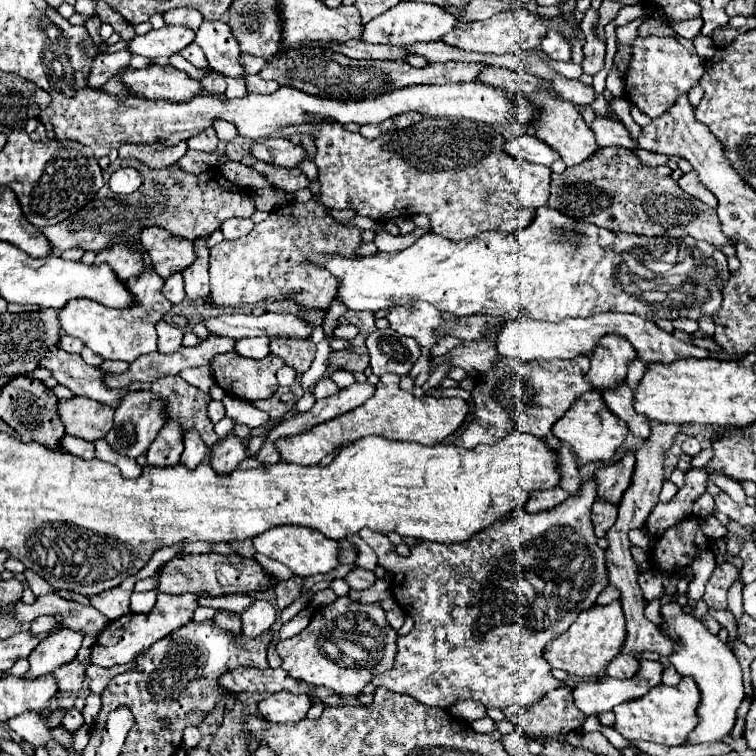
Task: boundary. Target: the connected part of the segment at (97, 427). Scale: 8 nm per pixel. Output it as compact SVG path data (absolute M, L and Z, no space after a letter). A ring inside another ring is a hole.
M74 396L72 400L60 400L60 416L66 426L66 434L82 440L100 440L114 424L114 408L106 408L90 398Z

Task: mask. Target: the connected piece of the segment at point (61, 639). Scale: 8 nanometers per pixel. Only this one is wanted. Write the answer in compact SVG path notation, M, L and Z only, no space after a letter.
M62 628L48 636L44 642L40 642L34 652L30 654L30 670L22 676L24 680L34 680L38 676L50 674L62 664L68 664L70 660L76 658L80 646L82 646L82 634Z

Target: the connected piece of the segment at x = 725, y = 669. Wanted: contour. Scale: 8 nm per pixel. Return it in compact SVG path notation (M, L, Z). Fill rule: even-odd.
M664 604L662 606L662 618L664 628L670 632L672 638L680 638L676 644L676 652L670 656L672 666L682 676L692 676L700 690L700 706L698 706L698 726L690 732L692 742L722 742L730 734L736 722L736 710L740 708L744 700L744 686L742 686L742 668L732 654L732 650L718 640L718 636L712 636L706 626L696 620L692 614L684 612L678 604Z

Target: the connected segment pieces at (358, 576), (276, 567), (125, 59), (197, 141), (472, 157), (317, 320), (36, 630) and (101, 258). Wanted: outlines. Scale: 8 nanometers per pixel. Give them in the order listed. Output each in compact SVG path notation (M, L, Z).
M356 566L356 568L346 576L346 582L350 584L352 590L366 590L366 588L370 588L370 586L376 582L376 576L374 576L374 572L362 570L360 566Z
M256 553L254 558L265 569L266 572L280 580L288 580L294 576L293 572L284 564L272 560L262 554Z
M126 50L114 52L114 54L100 54L94 64L92 64L92 72L90 72L90 84L94 86L102 86L106 84L106 80L110 76L116 76L120 70L130 68L130 58L132 54Z
M206 128L206 132L200 132L198 136L192 136L188 140L188 148L190 150L212 152L212 150L216 150L216 142L218 142L218 136L216 136L214 128Z
M424 118L410 128L390 130L374 140L368 140L358 132L348 132L334 120L320 120L310 124L310 128L318 148L314 162L318 166L320 192L326 208L352 208L360 216L368 216L378 222L386 222L396 216L410 218L414 214L426 214L430 216L436 234L460 242L486 230L514 232L526 228L532 222L534 210L544 206L548 200L552 170L510 156L504 150L506 142L502 134L486 124Z
M310 308L310 312L298 312L298 316L306 316L306 320L310 320L310 324L316 324L316 326L322 326L324 320L326 320L326 314L328 310L318 310L318 308Z
M38 616L38 618L32 622L30 632L32 632L32 634L40 634L40 632L48 632L48 630L52 630L54 626L56 626L54 616Z
M120 240L116 242L114 246L106 248L104 252L96 254L96 262L94 264L110 264L110 268L116 272L118 280L128 280L128 278L134 278L138 276L138 272L142 272L144 268L144 262L142 262L142 256L136 254L134 250L126 248L126 244Z

